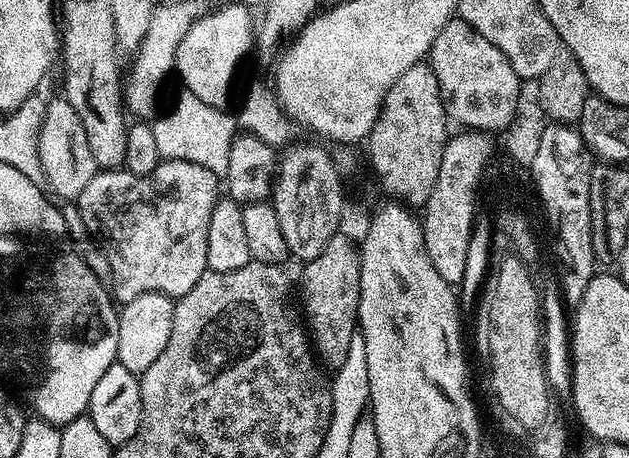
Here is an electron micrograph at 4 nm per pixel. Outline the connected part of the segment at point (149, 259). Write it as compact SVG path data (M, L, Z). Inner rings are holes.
M161 160L160 165L154 167L154 171L148 177L134 175L123 167L97 171L94 179L90 179L90 183L86 183L82 195L76 198L74 204L77 211L82 215L82 223L86 223L86 231L90 231L90 235L96 238L97 243L100 245L100 250L104 252L107 261L110 262L110 275L112 276L110 292L113 298L117 302L123 303L138 299L138 295L146 292L160 292L162 295L173 299L179 299L182 295L186 295L186 291L190 291L190 287L194 287L194 283L198 283L198 279L202 279L202 275L209 272L209 267L206 263L206 234L210 227L210 215L214 212L214 207L221 196L221 178L216 177L214 171L206 171L206 167L198 167L198 163Z

